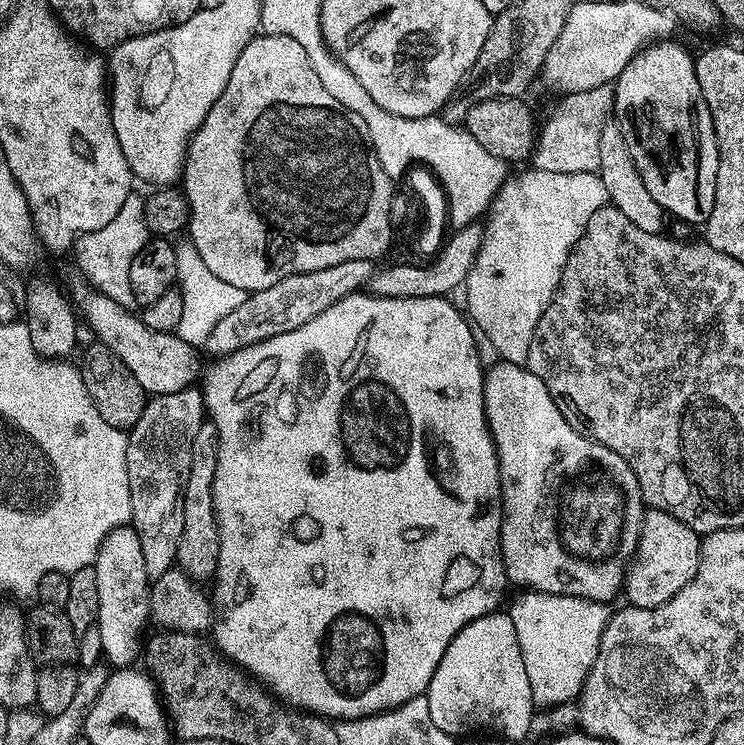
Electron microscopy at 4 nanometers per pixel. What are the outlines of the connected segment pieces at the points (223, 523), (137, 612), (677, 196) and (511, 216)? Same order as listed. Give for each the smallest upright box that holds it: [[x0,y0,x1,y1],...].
[[202,294,509,722],[92,524,150,667],[614,40,720,226],[466,166,608,365]]

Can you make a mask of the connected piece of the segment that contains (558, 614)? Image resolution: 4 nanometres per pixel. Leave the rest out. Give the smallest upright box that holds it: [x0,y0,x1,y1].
[510,590,613,709]

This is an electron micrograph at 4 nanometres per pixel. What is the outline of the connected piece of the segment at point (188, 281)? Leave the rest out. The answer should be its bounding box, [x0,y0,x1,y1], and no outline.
[175,240,248,348]

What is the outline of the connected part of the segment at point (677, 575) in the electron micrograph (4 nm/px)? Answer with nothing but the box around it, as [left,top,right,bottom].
[623,507,701,608]

